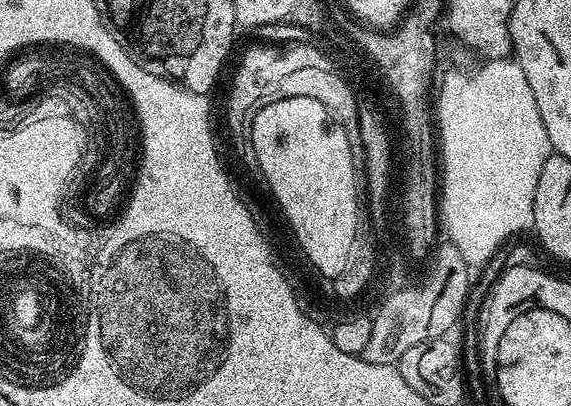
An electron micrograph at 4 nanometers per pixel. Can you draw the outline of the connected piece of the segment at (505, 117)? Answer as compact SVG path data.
M505 57L487 61L484 65L486 66L476 71L475 74L461 74L458 70L450 70L443 78L441 75L442 91L439 94L437 91L436 94L438 134L446 134L446 210L440 215L440 226L443 231L446 229L445 237L460 250L460 255L470 268L484 265L502 245L501 250L514 238L513 234L518 234L521 230L529 231L533 227L536 180L540 180L540 168L544 168L544 160L548 160L548 156L552 153L548 132L540 116L540 108L536 108L536 96L532 96L532 88L528 88L528 80L520 64L516 60Z

